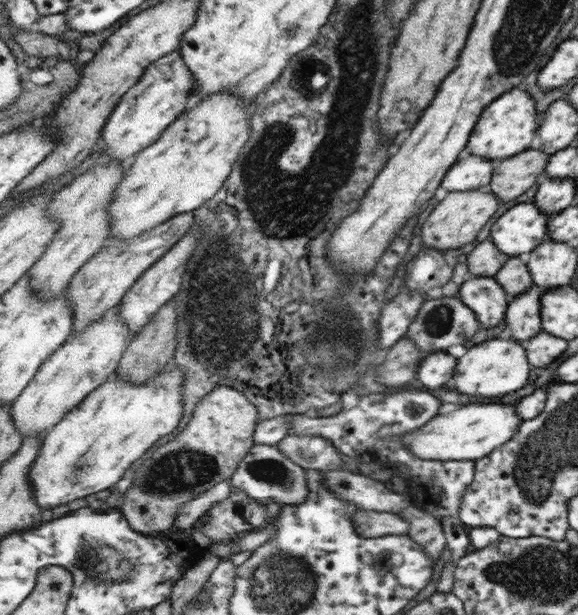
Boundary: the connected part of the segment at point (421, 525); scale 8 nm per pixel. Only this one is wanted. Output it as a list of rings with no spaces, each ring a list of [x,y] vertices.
[[[413,504],[398,512],[407,521],[406,535],[425,549],[426,556],[435,561],[445,544],[441,525],[430,514],[423,512]]]

